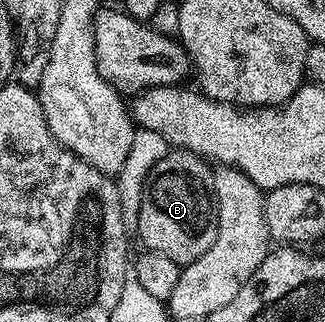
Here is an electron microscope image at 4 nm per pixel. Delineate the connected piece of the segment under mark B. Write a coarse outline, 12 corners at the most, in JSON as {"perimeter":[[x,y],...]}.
{"perimeter":[[170,149],[145,178],[142,248],[182,265],[217,232],[213,167]]}

